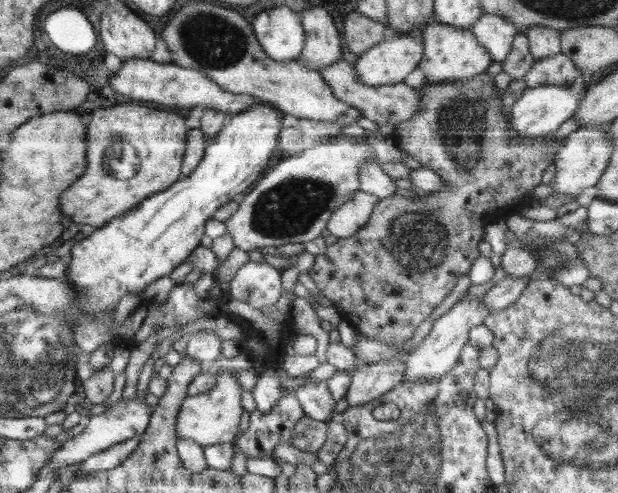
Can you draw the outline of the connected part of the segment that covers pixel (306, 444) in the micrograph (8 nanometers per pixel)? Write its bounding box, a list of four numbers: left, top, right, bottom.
[290,416,327,452]

